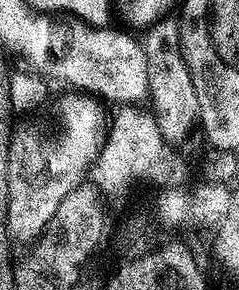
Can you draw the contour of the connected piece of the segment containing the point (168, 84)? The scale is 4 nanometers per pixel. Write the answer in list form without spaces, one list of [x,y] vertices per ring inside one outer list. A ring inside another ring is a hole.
[[[163,17],[154,23],[151,27],[145,28],[144,35],[146,39],[141,40],[142,48],[148,61],[148,104],[152,107],[152,121],[159,130],[162,140],[165,144],[172,147],[184,142],[190,135],[193,127],[195,130],[198,118],[198,102],[196,101],[195,86],[192,85],[192,79],[188,69],[184,65],[182,52],[179,51],[179,29],[178,19],[172,17]]]

